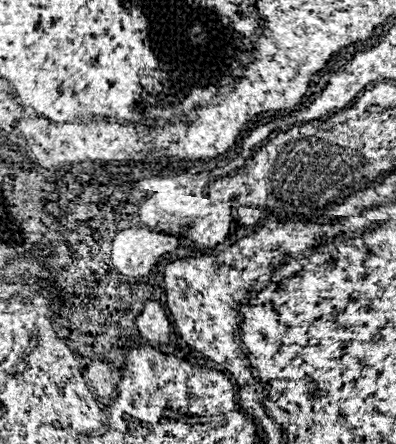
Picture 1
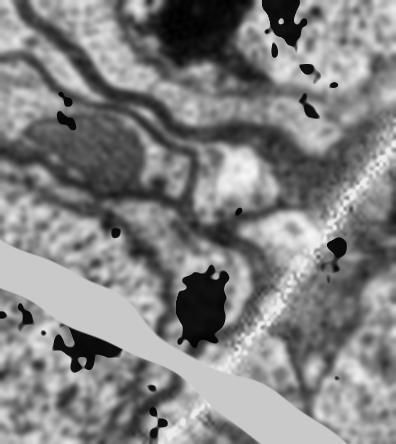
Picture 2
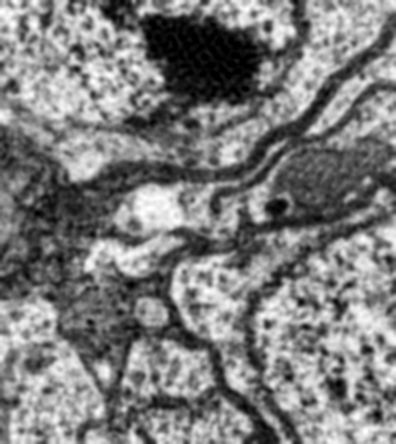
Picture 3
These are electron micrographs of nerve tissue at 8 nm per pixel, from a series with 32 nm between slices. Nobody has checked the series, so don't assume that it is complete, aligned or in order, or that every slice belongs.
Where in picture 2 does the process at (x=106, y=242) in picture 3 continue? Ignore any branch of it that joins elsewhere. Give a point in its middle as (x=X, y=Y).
(x=286, y=237)

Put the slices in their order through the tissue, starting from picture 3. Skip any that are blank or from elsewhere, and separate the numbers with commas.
3, 2, 1

